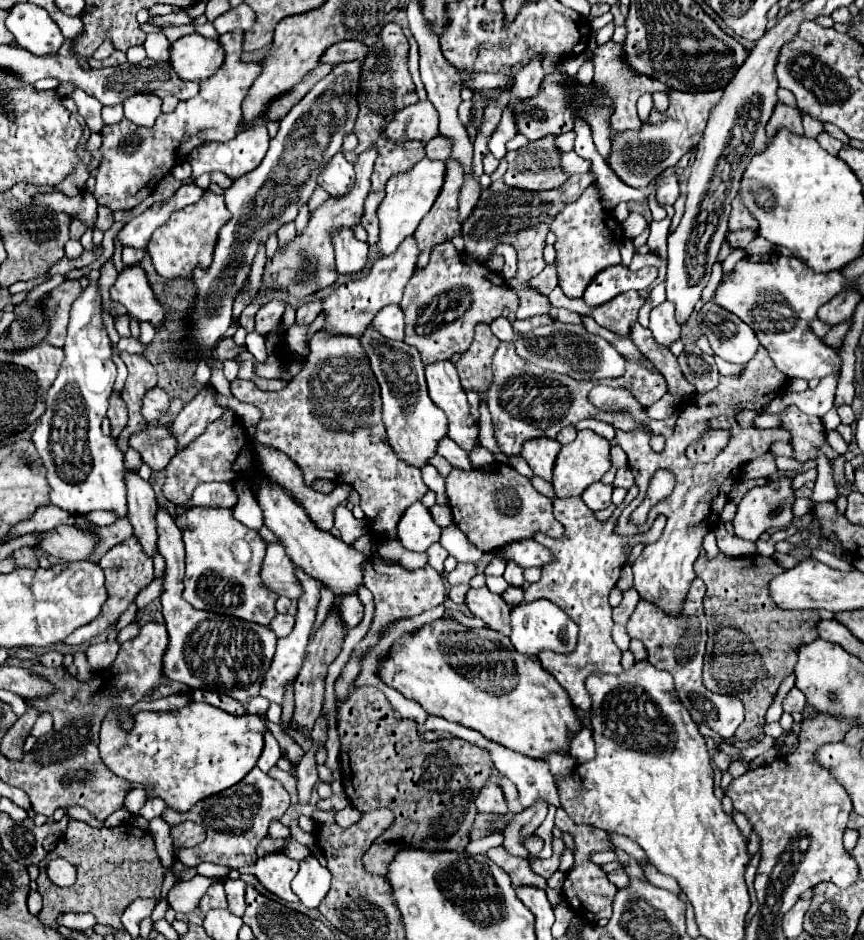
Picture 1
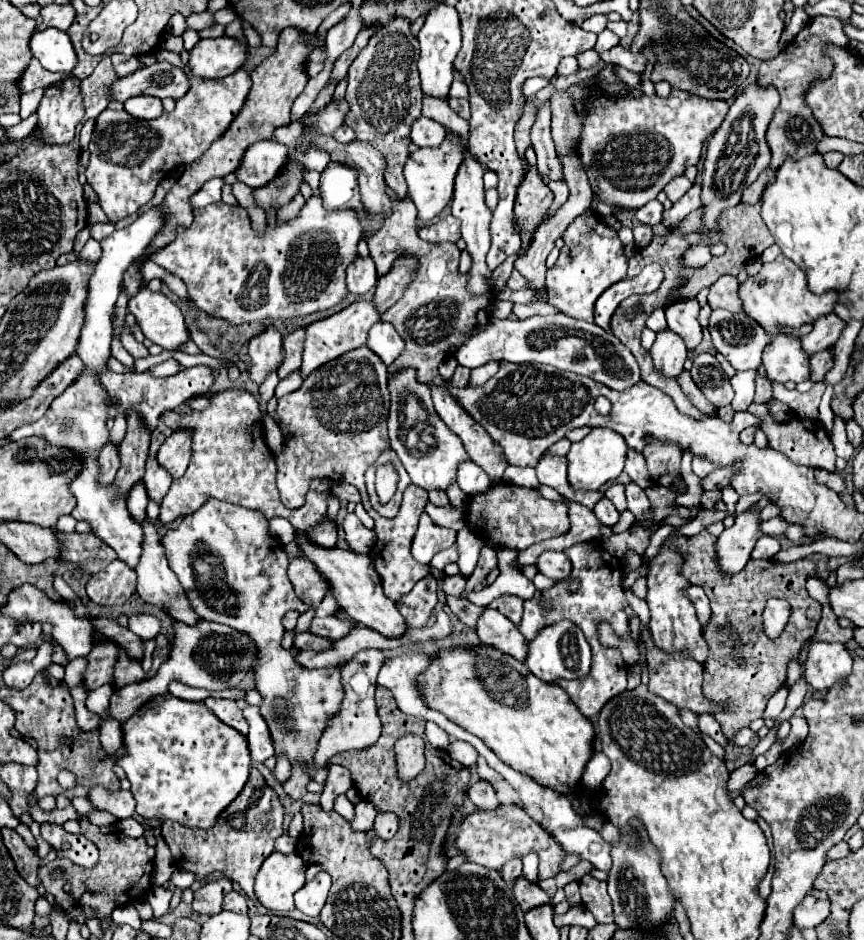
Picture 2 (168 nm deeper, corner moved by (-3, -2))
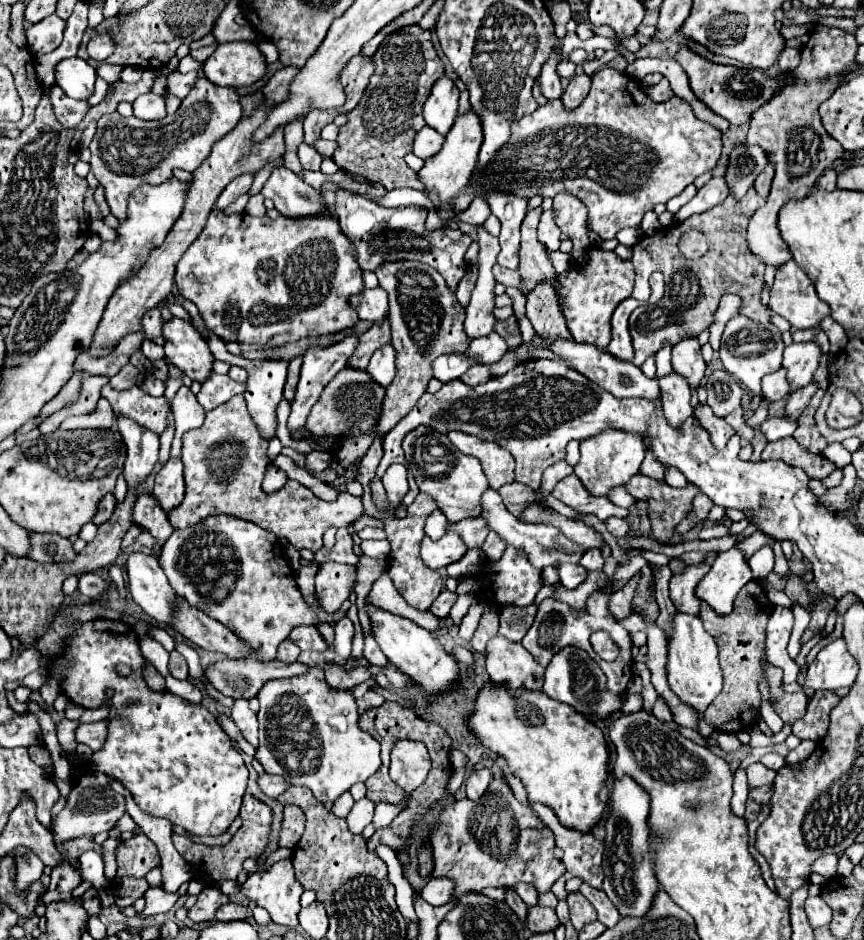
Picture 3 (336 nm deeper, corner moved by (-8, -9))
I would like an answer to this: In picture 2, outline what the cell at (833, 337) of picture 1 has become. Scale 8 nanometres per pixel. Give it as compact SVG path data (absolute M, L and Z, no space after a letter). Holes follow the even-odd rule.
M826 349L820 353L814 353L810 359L810 369L812 369L812 381L822 381L824 373L832 367L832 357L834 357L834 349Z

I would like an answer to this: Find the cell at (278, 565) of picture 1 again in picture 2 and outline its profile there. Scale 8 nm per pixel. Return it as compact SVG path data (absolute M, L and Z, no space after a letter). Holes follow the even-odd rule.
M306 557L290 559L288 579L294 585L298 599L302 599L306 605L318 605L322 597L328 593L328 583Z

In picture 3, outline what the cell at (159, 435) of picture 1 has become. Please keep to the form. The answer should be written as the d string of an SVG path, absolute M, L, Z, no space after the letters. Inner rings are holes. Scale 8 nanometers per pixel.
M139 496L135 506L133 506L131 522L141 526L143 530L147 530L155 538L153 554L155 554L155 558L159 558L159 550L163 548L163 544L171 536L173 528L169 524L165 512L159 508L157 500L153 496Z

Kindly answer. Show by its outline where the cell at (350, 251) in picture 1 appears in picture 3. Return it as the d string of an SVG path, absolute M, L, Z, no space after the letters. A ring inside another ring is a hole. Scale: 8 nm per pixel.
M365 288L361 294L351 298L351 306L357 310L361 320L367 320L371 324L381 324L389 314L387 292L383 288Z

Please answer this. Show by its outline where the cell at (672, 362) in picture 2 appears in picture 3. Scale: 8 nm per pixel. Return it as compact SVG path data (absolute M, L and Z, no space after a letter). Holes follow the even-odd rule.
M673 372L661 378L659 384L661 384L663 416L667 418L667 422L671 422L671 426L681 426L693 414L693 408L689 404L691 392L687 380Z

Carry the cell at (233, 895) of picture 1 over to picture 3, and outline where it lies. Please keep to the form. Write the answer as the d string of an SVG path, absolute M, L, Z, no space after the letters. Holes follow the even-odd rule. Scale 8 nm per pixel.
M227 902L223 906L219 906L217 910L217 920L221 922L231 922L231 920L245 920L247 918L247 908L235 902Z

